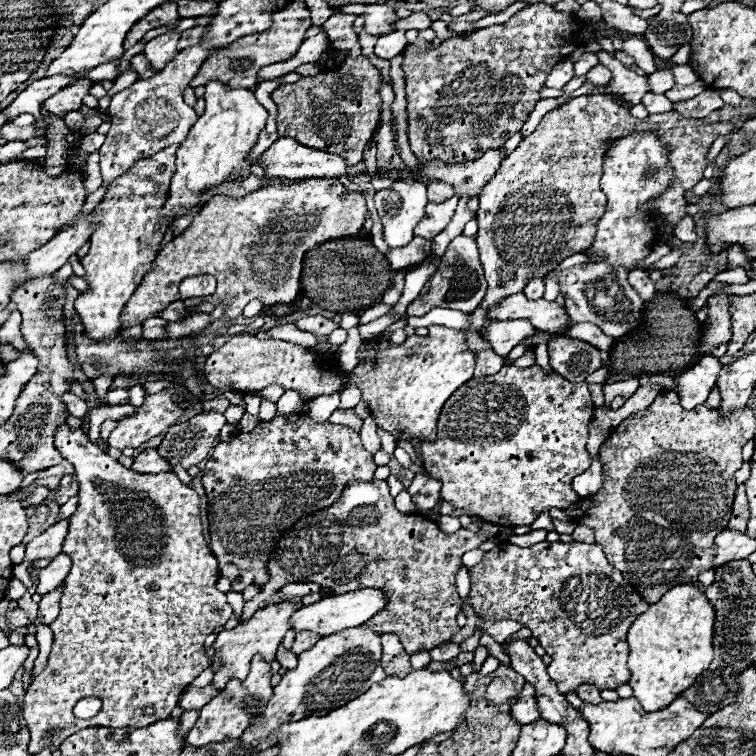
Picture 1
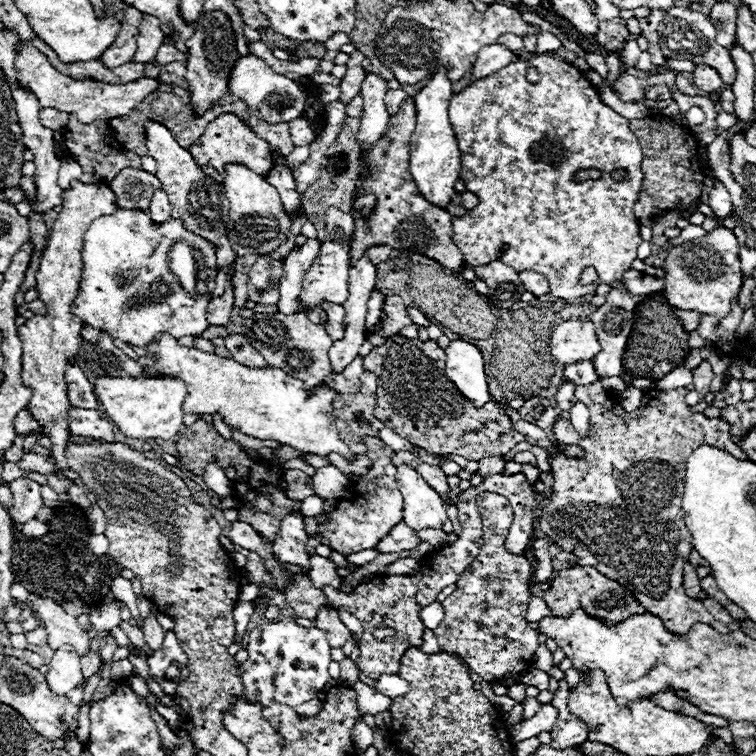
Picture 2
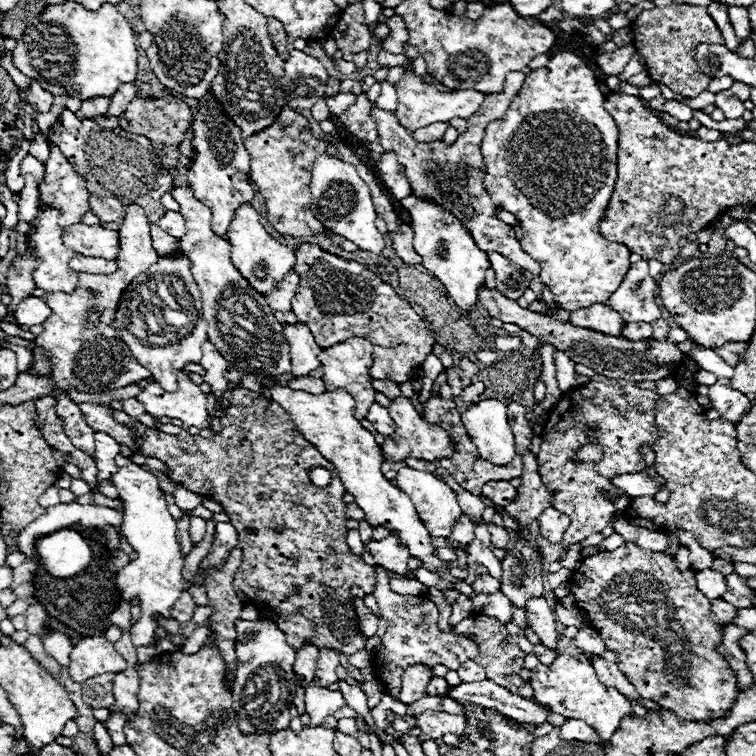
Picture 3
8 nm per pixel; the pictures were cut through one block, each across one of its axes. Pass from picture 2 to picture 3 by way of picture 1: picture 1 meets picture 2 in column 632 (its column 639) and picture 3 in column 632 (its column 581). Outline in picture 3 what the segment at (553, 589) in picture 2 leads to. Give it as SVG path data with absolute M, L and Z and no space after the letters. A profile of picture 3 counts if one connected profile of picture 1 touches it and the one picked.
M626 542L626 544L622 544L622 546L616 548L616 550L598 552L598 554L594 554L594 556L590 556L590 558L584 558L582 564L580 564L580 568L574 570L574 574L572 574L572 578L570 578L570 584L572 584L572 594L574 594L574 598L576 598L578 608L580 608L580 610L586 610L584 614L586 614L590 626L602 636L602 640L606 642L606 648L612 650L612 652L616 652L616 656L618 656L618 660L616 660L618 668L624 672L624 676L628 676L628 682L636 688L636 692L638 692L640 696L644 696L646 700L656 700L662 708L676 712L676 714L678 714L680 718L684 718L684 720L710 722L710 720L714 720L714 718L724 716L724 714L732 708L732 704L734 704L734 700L736 700L736 696L738 696L738 686L736 686L736 672L730 668L730 664L724 660L724 656L720 656L720 654L716 652L716 646L718 646L720 640L722 640L722 624L716 624L716 622L710 620L710 600L696 588L696 578L694 578L694 576L696 576L696 572L694 572L692 568L680 572L680 570L676 568L676 562L672 560L672 556L668 556L668 554L664 554L664 552L650 552L650 550L640 548L638 544Z

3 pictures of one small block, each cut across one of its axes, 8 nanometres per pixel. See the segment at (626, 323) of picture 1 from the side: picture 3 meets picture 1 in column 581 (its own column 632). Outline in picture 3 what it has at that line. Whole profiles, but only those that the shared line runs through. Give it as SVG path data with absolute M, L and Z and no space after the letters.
M640 260L630 266L630 272L624 276L620 288L606 300L606 304L618 310L624 322L654 322L660 318L660 306L656 298L658 298L658 284L648 274L648 262Z

